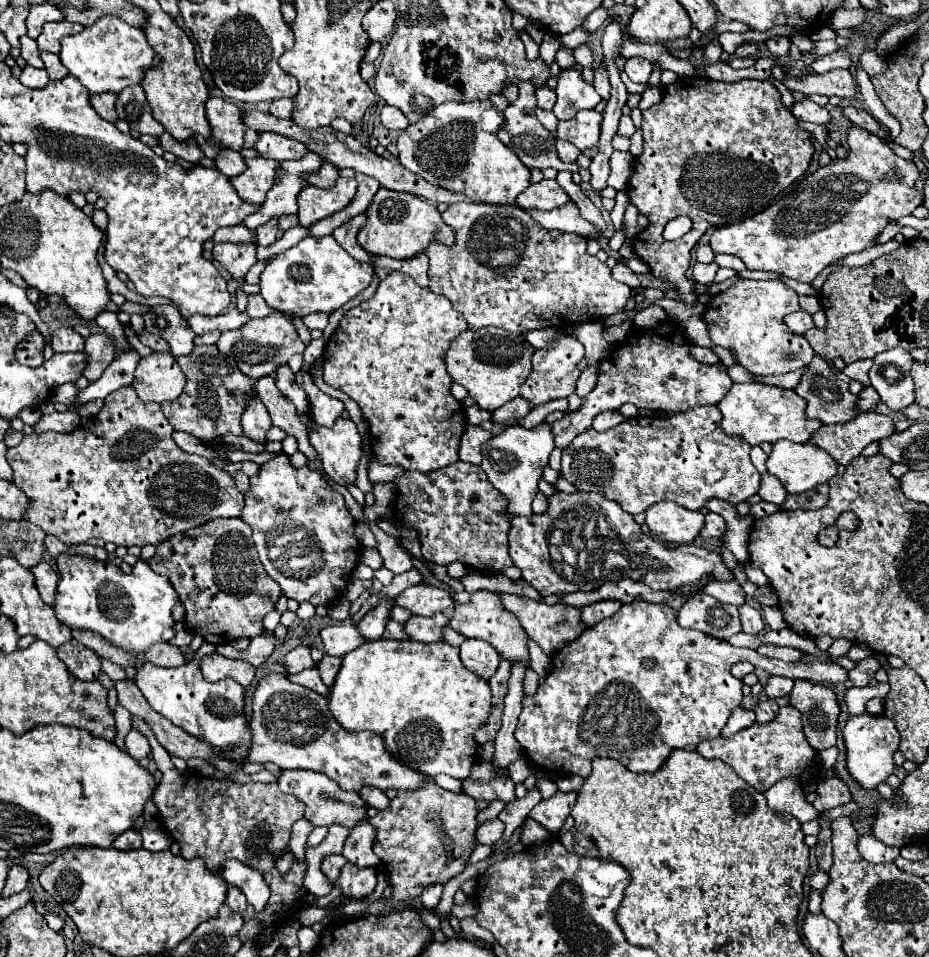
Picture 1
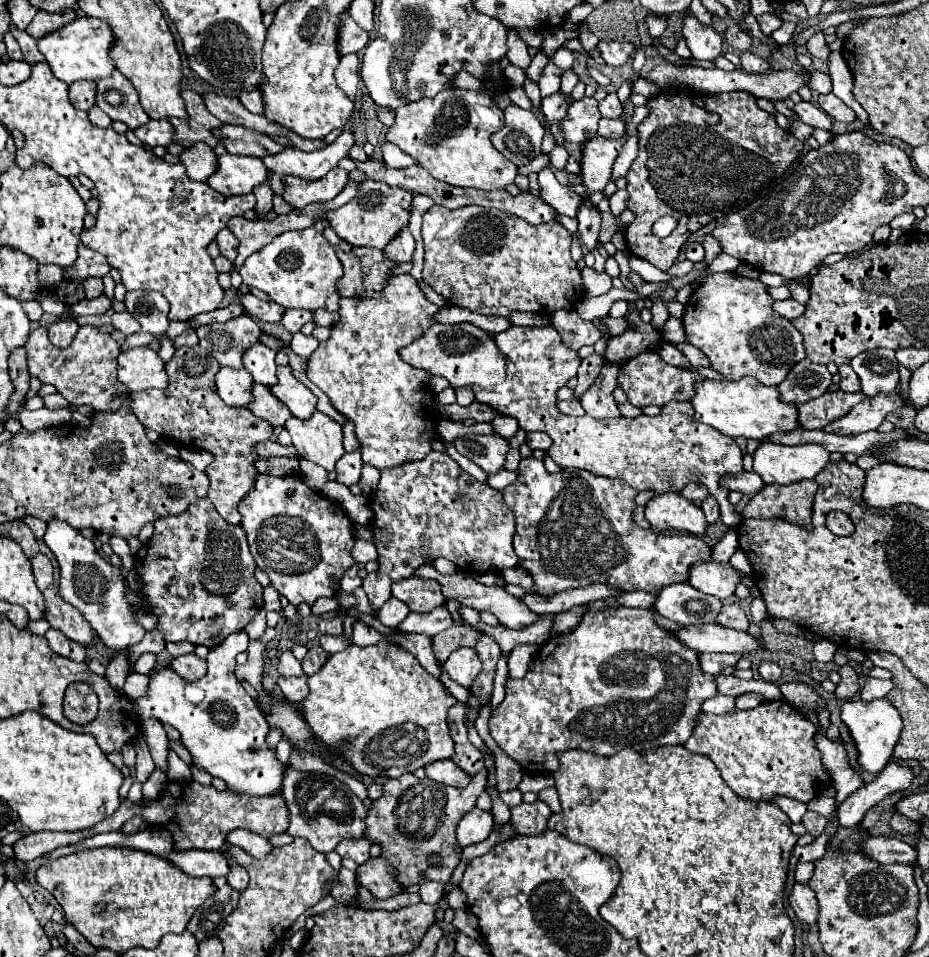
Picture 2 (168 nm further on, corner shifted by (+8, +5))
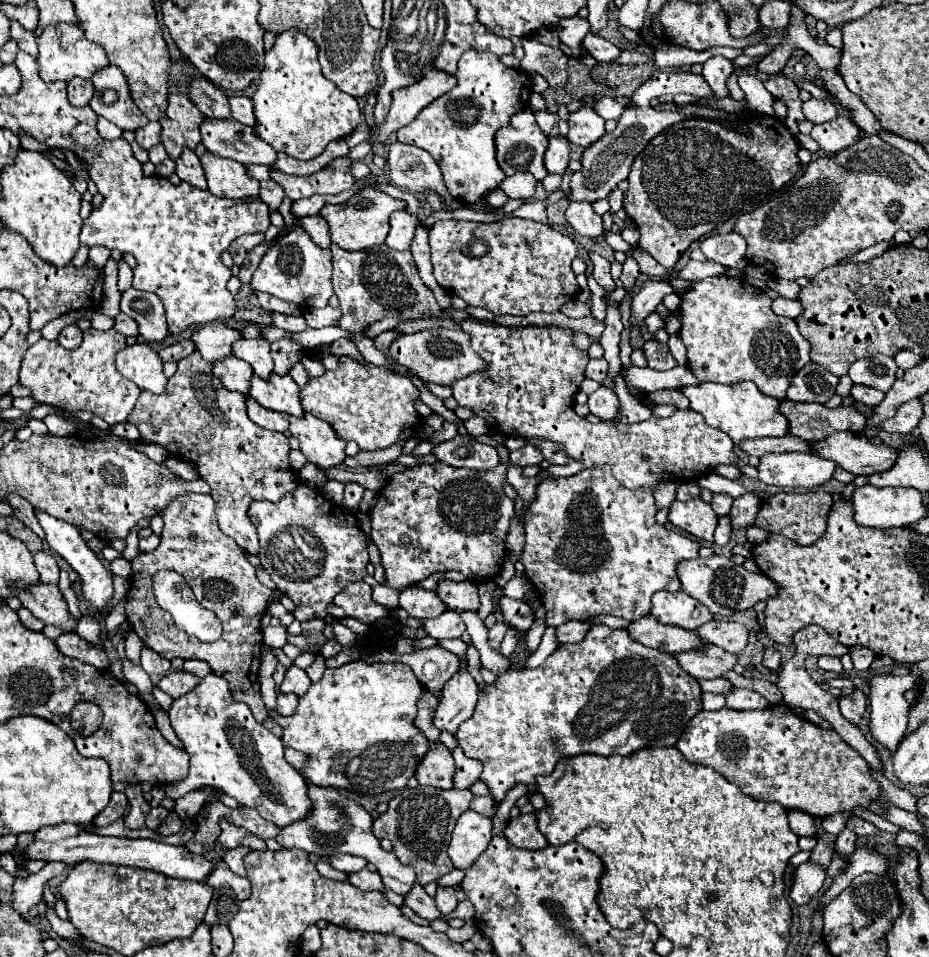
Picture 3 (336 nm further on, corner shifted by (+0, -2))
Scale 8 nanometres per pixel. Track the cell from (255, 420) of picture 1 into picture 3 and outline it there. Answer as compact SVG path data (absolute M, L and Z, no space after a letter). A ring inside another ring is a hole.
M235 356L225 358L221 362L213 362L213 374L223 382L223 386L231 392L241 392L247 396L247 388L251 388L251 366Z

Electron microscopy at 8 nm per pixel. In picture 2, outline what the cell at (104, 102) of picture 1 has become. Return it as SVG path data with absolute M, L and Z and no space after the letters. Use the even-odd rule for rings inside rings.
M75 81L69 85L69 101L73 107L87 111L95 105L95 83L93 81Z

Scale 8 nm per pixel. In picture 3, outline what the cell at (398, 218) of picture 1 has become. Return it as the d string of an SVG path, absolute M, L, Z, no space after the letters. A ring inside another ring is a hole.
M365 188L361 192L357 192L355 196L351 196L351 200L347 200L345 204L325 204L319 212L319 216L323 216L329 222L329 232L331 232L331 240L335 244L339 244L345 250L365 250L371 246L381 246L385 244L387 232L389 232L389 216L391 212L397 210L405 210L407 202L391 198L389 194L377 190L377 188Z

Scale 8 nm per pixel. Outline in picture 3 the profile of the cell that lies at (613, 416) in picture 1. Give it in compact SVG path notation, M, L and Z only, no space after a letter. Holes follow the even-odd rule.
M599 386L587 400L589 410L593 416L601 418L601 420L615 420L617 412L619 412L619 398L615 394L613 388L607 386Z

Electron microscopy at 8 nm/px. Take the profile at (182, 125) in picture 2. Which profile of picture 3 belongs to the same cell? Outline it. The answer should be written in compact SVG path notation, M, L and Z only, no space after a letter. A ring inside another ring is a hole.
M171 94L167 116L161 120L163 132L161 140L167 146L169 158L177 158L181 148L195 150L201 144L201 132L199 126L205 122L205 116L197 110L197 106L191 102L189 96Z

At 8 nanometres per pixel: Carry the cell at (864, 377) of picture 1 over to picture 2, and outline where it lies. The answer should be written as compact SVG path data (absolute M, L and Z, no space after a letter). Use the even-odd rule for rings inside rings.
M849 365L839 367L839 375L841 375L841 383L839 383L841 391L845 391L845 393L859 393L861 391L859 377L855 375L855 371Z

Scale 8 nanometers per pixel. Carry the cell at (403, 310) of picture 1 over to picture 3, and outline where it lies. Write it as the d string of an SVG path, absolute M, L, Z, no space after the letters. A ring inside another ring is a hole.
M339 356L335 370L311 378L299 396L305 412L325 420L335 428L339 438L355 440L363 450L383 450L397 444L405 428L417 430L421 424L421 416L415 410L419 388L413 380L383 366L361 364L347 356Z

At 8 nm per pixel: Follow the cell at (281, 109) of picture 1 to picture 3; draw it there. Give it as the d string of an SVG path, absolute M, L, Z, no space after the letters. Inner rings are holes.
M231 96L229 98L231 104L231 114L237 122L245 124L245 126L255 126L255 112L253 112L253 102L251 98L245 96Z

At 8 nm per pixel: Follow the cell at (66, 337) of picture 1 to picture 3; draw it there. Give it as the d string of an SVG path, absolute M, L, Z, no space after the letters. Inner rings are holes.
M75 324L63 328L63 332L59 334L59 344L61 344L63 348L67 348L67 350L79 348L81 340L83 340L83 332L81 332L79 326L75 326Z

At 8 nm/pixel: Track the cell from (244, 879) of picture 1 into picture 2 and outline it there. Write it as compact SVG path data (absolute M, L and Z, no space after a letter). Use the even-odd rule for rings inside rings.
M171 851L167 861L191 877L225 877L229 869L225 857L217 851Z

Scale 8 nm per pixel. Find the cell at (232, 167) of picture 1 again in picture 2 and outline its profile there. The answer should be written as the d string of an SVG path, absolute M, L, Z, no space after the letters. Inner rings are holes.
M195 143L187 147L179 155L179 159L185 165L187 177L193 181L207 181L207 177L215 171L215 153L211 151L209 145Z

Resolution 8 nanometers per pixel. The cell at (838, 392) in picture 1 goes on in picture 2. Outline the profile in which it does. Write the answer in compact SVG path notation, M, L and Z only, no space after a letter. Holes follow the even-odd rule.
M809 359L799 361L791 367L789 375L777 385L781 401L811 401L827 391L831 385L831 373L825 365L815 365Z

